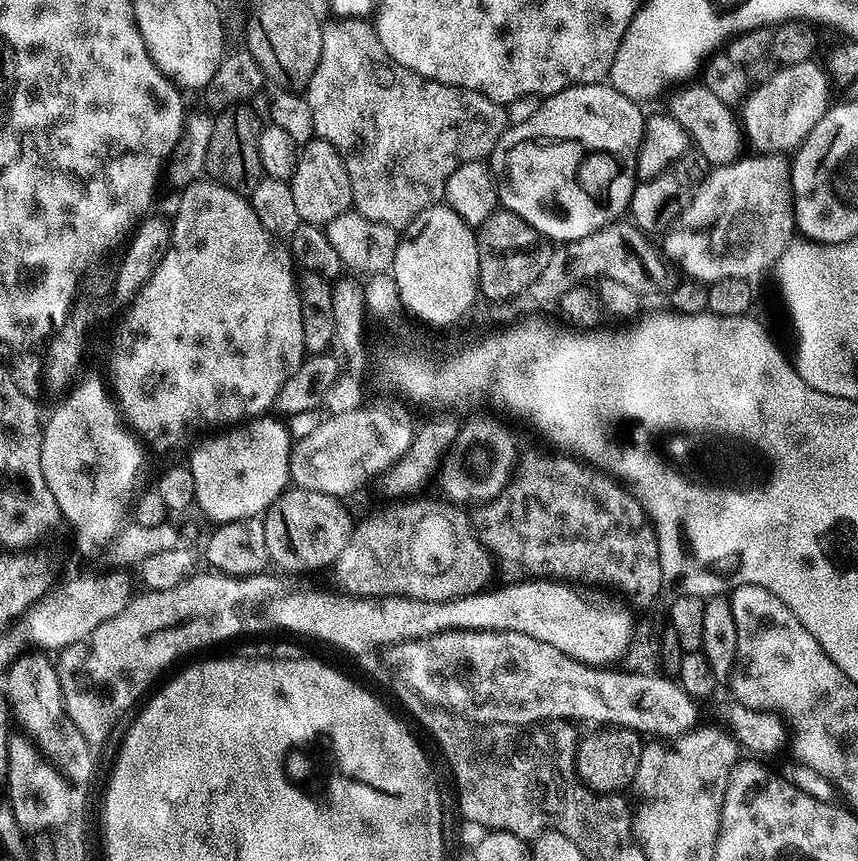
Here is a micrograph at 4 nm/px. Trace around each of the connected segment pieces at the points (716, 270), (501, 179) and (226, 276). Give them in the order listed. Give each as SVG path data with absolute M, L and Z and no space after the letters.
M784 154L741 155L733 164L713 167L697 183L687 204L681 207L678 218L673 220L664 236L663 255L669 261L680 264L687 279L692 282L712 284L722 278L748 280L759 272L773 267L796 232L796 215L792 213L792 169Z
M607 82L603 84L579 84L553 96L543 97L538 106L538 111L528 121L518 122L505 128L502 138L498 138L498 142L494 146L490 157L490 167L496 178L499 207L505 212L513 212L518 218L522 218L522 222L534 226L534 230L548 242L581 240L586 238L586 234L594 234L598 229L605 228L607 224L616 223L627 213L632 190L638 183L636 178L636 151L640 148L641 138L644 137L646 119L645 113L640 113L640 108L641 105L637 101L626 98L626 94L618 94L618 90L614 90L612 85Z
M199 178L185 187L179 196L180 205L176 208L176 220L171 221L172 241L166 250L166 258L162 258L150 282L146 282L135 300L127 305L125 312L128 313L120 324L120 341L117 342L116 353L112 356L112 378L116 382L114 394L127 423L138 436L156 448L168 448L171 444L178 443L187 432L196 432L199 428L216 430L221 426L236 426L265 415L275 405L282 386L286 386L294 370L298 370L298 366L306 359L303 344L302 288L298 283L298 276L296 280L298 268L293 261L291 247L281 237L270 234L270 230L266 230L262 222L258 222L258 214L254 214L251 203L245 197L239 196L226 186L207 178Z

